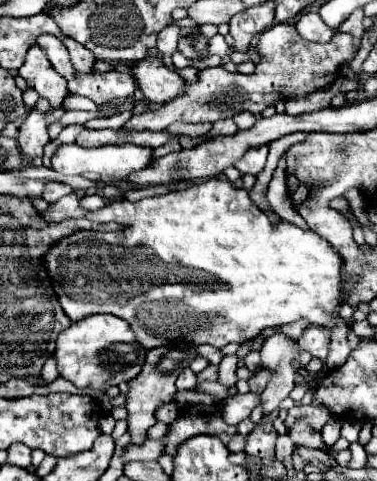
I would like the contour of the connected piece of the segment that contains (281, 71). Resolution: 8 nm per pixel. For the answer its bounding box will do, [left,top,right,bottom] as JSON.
[124,24,356,130]

